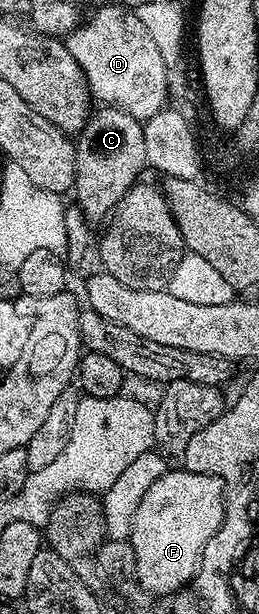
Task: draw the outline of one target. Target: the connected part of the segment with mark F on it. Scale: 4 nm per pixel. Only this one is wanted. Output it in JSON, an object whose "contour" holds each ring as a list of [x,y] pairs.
{"contour":[[[185,467],[171,468],[144,494],[140,499],[140,507],[136,507],[136,515],[132,519],[129,542],[136,555],[136,575],[151,595],[158,593],[177,594],[178,590],[189,585],[194,574],[200,568],[202,552],[206,544],[213,537],[219,536],[220,528],[225,522],[225,507],[223,505],[223,484],[221,477],[214,477],[210,473],[193,473]]]}

